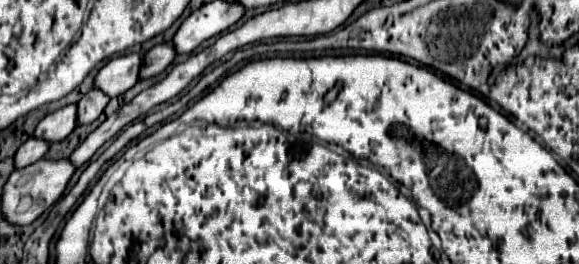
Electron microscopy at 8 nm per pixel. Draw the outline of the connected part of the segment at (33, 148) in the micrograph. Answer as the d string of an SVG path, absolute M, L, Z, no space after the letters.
M30 138L16 152L16 168L24 168L24 166L44 158L48 148L50 148L50 142L42 140L42 138Z

